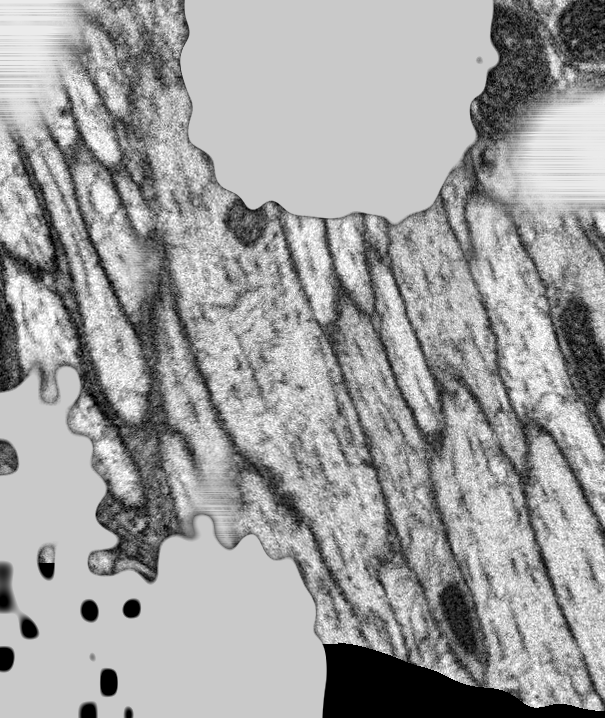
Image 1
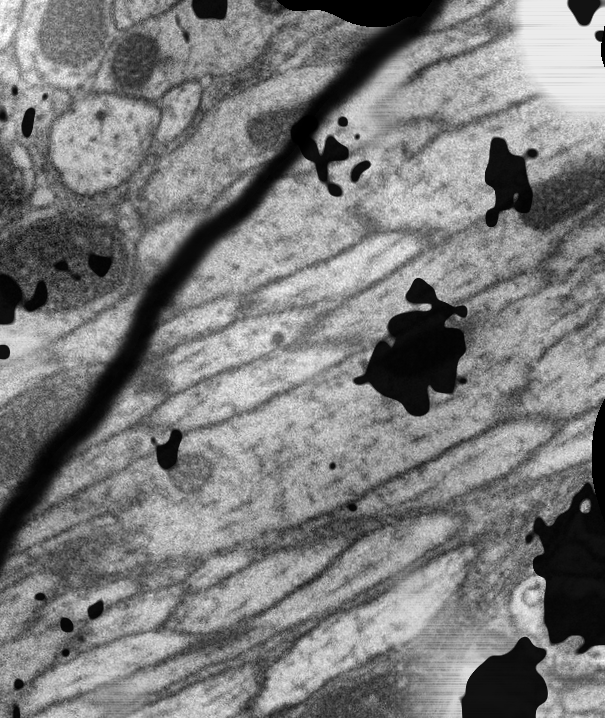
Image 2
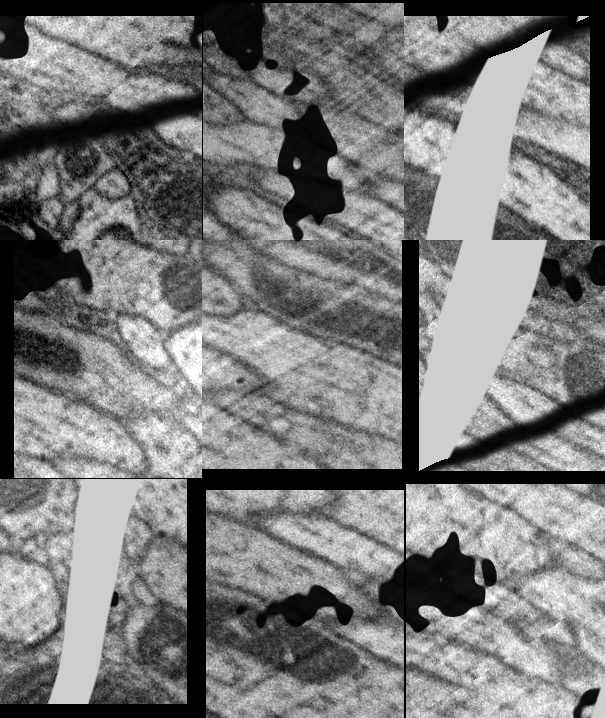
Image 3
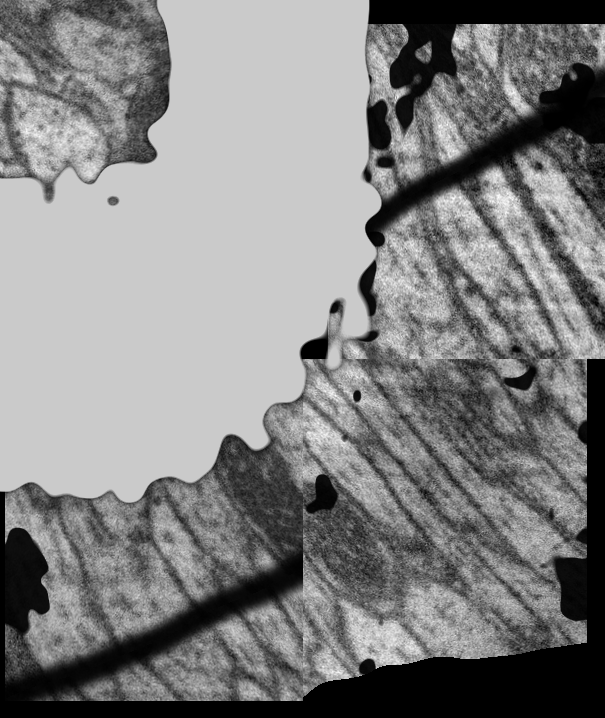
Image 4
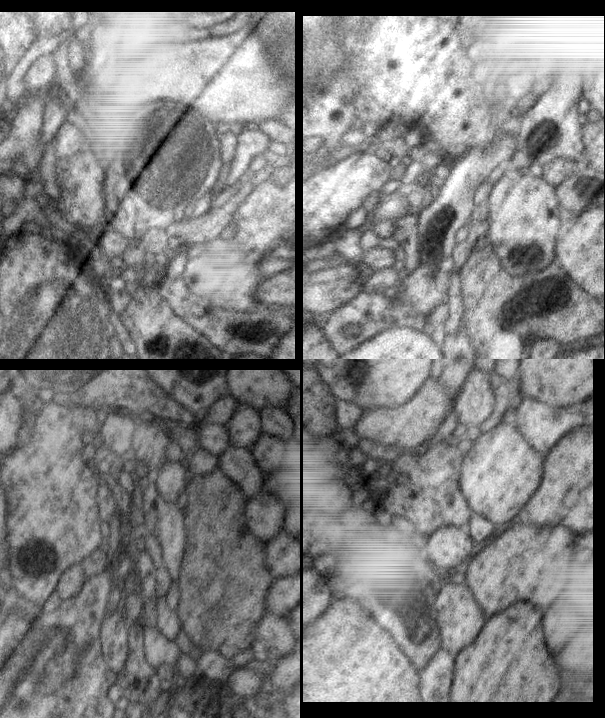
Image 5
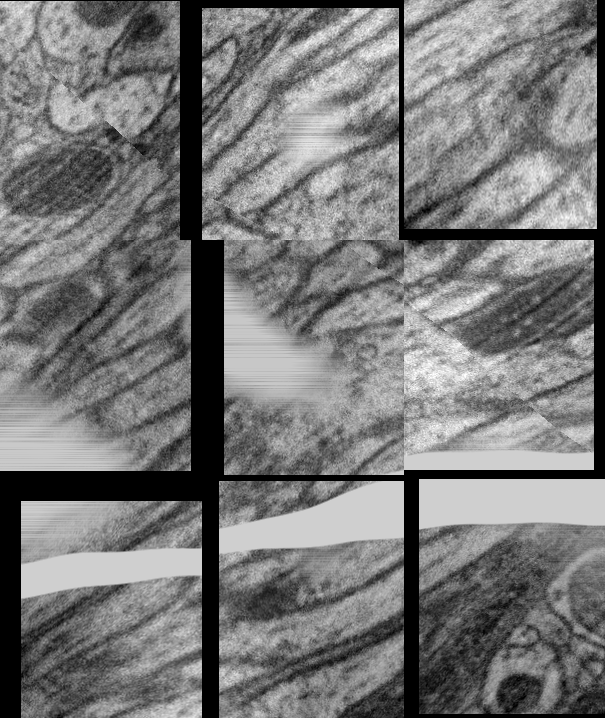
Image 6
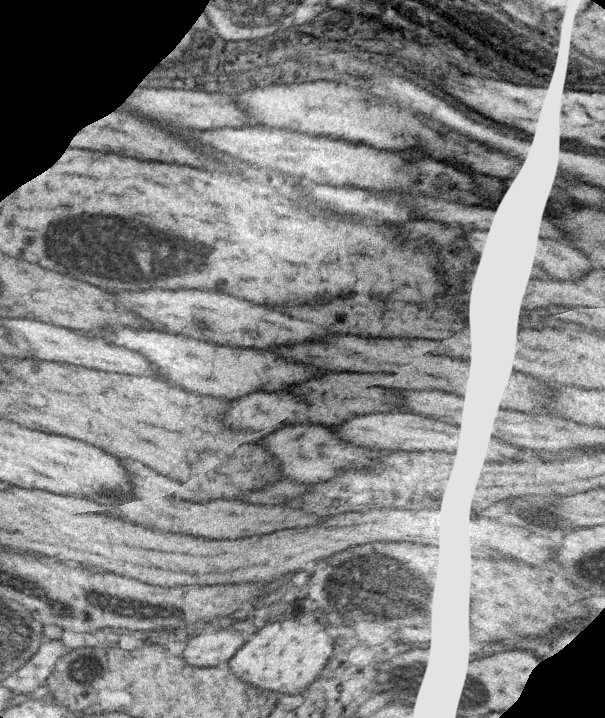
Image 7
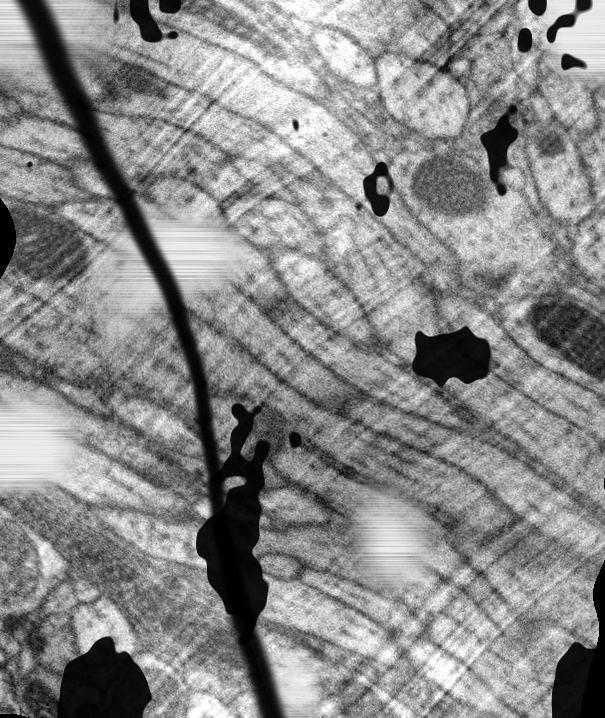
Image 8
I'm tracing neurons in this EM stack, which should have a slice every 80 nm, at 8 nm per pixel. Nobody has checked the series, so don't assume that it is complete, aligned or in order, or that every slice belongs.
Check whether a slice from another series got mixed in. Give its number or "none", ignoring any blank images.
5

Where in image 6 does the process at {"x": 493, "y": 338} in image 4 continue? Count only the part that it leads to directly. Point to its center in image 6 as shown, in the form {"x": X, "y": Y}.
{"x": 358, "y": 453}

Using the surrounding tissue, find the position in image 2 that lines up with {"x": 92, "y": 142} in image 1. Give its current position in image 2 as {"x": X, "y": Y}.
{"x": 139, "y": 624}

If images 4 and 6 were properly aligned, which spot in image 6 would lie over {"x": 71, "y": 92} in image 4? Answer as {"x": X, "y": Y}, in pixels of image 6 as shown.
{"x": 160, "y": 118}

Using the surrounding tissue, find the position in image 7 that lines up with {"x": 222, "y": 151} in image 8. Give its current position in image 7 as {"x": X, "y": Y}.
{"x": 209, "y": 494}

